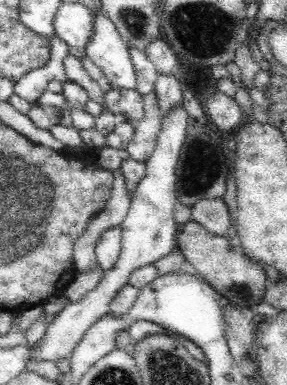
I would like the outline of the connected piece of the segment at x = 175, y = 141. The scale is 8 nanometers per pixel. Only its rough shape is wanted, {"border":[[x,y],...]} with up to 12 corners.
{"border":[[182,102],[161,118],[126,219],[120,255],[66,305],[30,360],[68,358],[140,266],[176,246]]}

